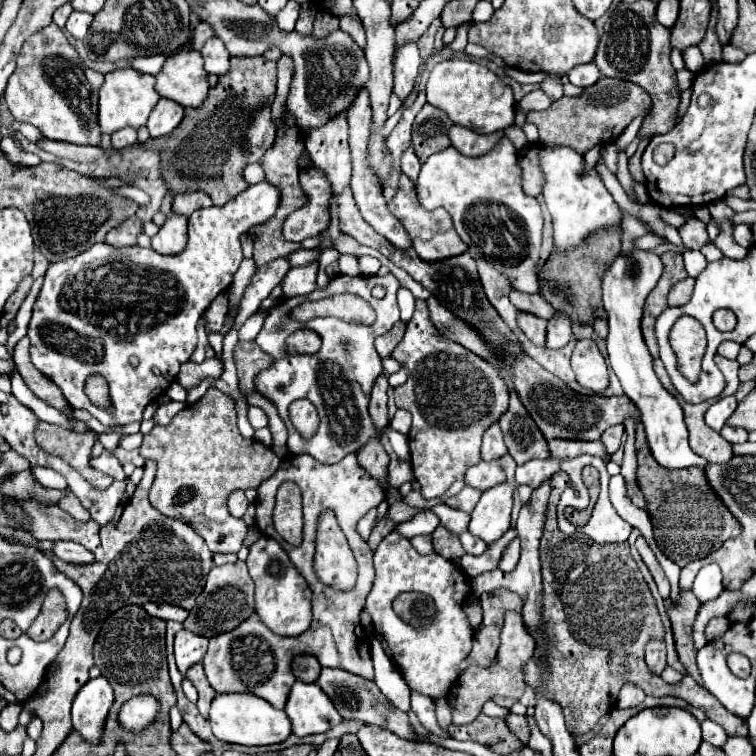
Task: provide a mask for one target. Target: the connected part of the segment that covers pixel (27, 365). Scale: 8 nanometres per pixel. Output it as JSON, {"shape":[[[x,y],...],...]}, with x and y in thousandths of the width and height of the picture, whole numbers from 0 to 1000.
{"shape":[[[36,446],[28,448],[28,454],[22,454],[22,459],[17,462],[17,478],[20,478],[20,483],[22,483],[22,488],[25,488],[25,493],[28,493],[30,504],[33,504],[33,509],[36,509],[54,530],[60,530],[62,536],[67,536],[67,538],[73,538],[73,541],[78,541],[78,544],[83,544],[86,538],[91,538],[89,530],[83,528],[81,517],[70,509],[70,504],[62,501],[60,496],[54,496],[54,493],[44,485],[44,480],[41,480],[41,475],[38,475],[38,448],[36,448]]]}

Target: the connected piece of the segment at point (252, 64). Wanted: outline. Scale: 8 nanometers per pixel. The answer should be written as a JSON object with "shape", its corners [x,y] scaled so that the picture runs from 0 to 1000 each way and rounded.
{"shape":[[[306,75],[306,91],[290,102],[287,115],[276,118],[274,131],[261,144],[245,144],[242,163],[221,181],[197,184],[187,194],[202,194],[213,205],[213,237],[224,247],[224,255],[258,255],[269,253],[279,261],[282,271],[298,271],[321,250],[327,250],[327,239],[321,234],[321,224],[329,210],[329,197],[324,187],[324,173],[335,163],[335,152],[348,142],[356,142],[364,131],[364,110],[366,110],[366,89],[364,81],[351,81],[343,75]]]}

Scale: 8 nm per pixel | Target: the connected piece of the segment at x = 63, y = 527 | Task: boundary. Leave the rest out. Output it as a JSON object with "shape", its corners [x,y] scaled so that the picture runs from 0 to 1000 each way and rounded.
{"shape":[[[30,665],[33,676],[44,684],[41,708],[49,713],[67,713],[67,716],[97,716],[126,731],[128,742],[136,739],[136,724],[131,716],[131,692],[115,689],[104,692],[78,671],[54,673],[49,665]]]}

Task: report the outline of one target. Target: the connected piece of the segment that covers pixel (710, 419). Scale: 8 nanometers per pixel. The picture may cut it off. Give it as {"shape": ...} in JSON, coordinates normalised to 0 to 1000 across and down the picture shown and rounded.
{"shape":[[[956,525],[956,528],[948,528],[933,546],[933,560],[946,567],[946,570],[954,570],[954,565],[959,562],[959,557],[964,554],[964,549],[972,544],[975,533],[972,533],[972,525]]]}

